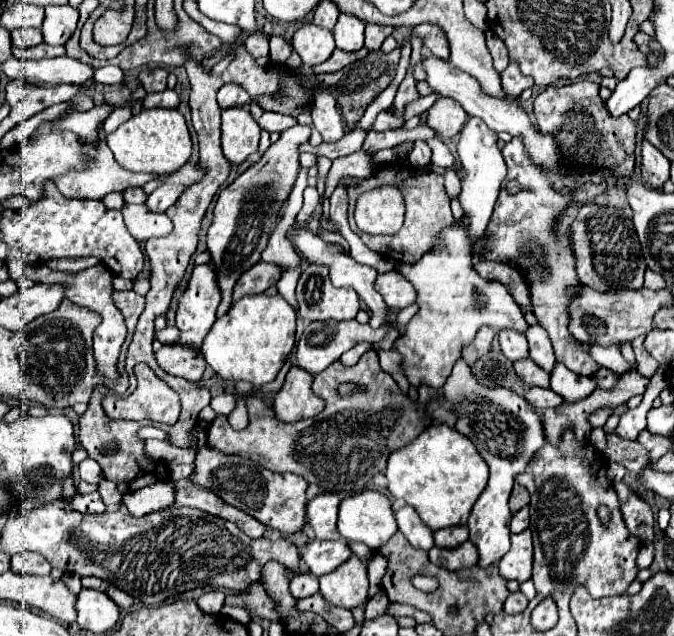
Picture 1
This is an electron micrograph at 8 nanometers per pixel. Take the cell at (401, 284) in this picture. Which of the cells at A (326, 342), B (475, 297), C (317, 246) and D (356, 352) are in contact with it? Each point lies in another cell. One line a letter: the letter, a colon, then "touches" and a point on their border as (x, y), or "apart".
A: touches (405, 307)
B: touches (409, 282)
C: touches (379, 292)
D: apart

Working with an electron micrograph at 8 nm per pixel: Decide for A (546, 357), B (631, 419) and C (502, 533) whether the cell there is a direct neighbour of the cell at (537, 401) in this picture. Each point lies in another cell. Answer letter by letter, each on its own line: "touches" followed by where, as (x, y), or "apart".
A: apart
B: apart
C: touches (531, 405)

